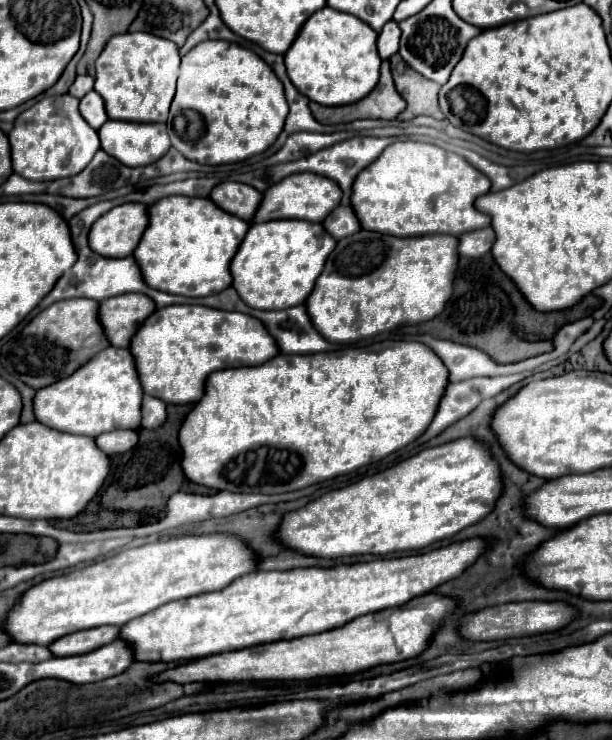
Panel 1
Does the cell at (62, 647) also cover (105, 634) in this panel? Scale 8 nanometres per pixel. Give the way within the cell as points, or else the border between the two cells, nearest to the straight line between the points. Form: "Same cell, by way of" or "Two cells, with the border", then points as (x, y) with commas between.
Same cell, by way of (102, 641)

